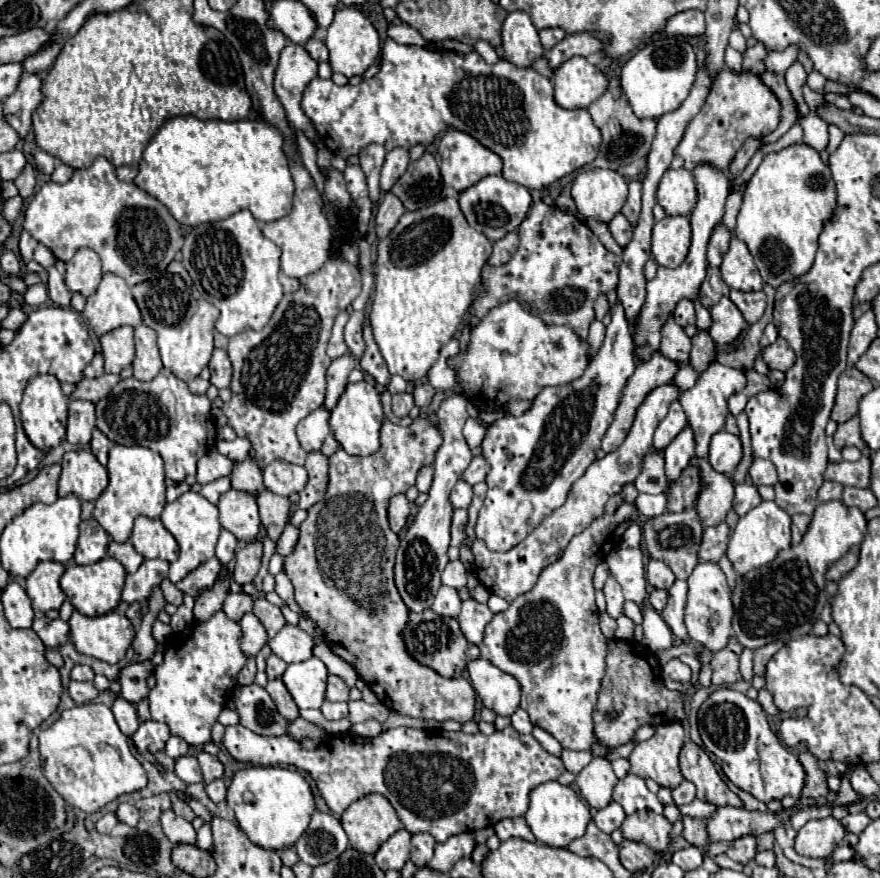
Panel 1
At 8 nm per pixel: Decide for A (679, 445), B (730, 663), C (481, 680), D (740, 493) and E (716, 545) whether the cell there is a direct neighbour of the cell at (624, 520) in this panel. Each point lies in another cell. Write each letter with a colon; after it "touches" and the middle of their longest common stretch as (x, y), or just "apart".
A: apart
B: apart
C: touches (506, 673)
D: apart
E: apart

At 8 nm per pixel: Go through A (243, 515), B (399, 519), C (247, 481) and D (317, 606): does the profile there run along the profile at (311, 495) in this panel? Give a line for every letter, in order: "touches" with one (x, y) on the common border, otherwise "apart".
A: apart
B: apart
C: apart
D: touches (327, 486)

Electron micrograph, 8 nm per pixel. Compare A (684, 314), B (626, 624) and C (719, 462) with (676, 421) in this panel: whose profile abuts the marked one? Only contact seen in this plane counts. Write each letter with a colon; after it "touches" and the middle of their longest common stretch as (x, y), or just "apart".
A: apart
B: apart
C: apart

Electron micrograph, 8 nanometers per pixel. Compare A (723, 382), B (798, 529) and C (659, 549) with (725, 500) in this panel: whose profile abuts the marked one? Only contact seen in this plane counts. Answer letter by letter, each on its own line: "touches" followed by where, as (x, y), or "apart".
A: touches (699, 458)
B: apart
C: touches (699, 518)

